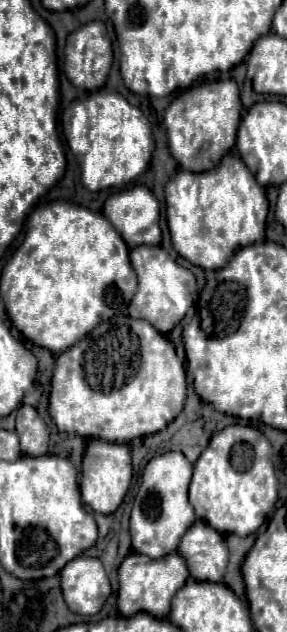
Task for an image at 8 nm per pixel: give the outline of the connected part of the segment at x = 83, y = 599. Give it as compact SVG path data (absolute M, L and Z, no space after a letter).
M76 557L62 571L62 593L70 611L96 615L110 597L110 581L96 557Z

